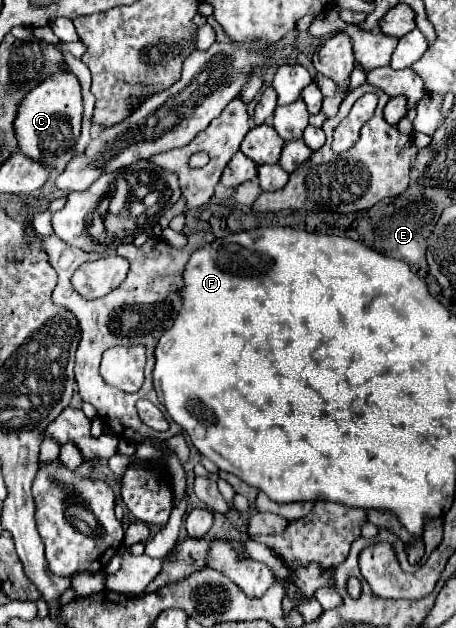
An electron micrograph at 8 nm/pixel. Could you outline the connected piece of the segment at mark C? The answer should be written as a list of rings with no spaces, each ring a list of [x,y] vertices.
[[[62,70],[46,78],[40,86],[30,90],[22,100],[16,116],[16,136],[20,150],[44,164],[54,166],[58,172],[64,170],[66,162],[76,154],[82,124],[82,88],[74,72]]]

